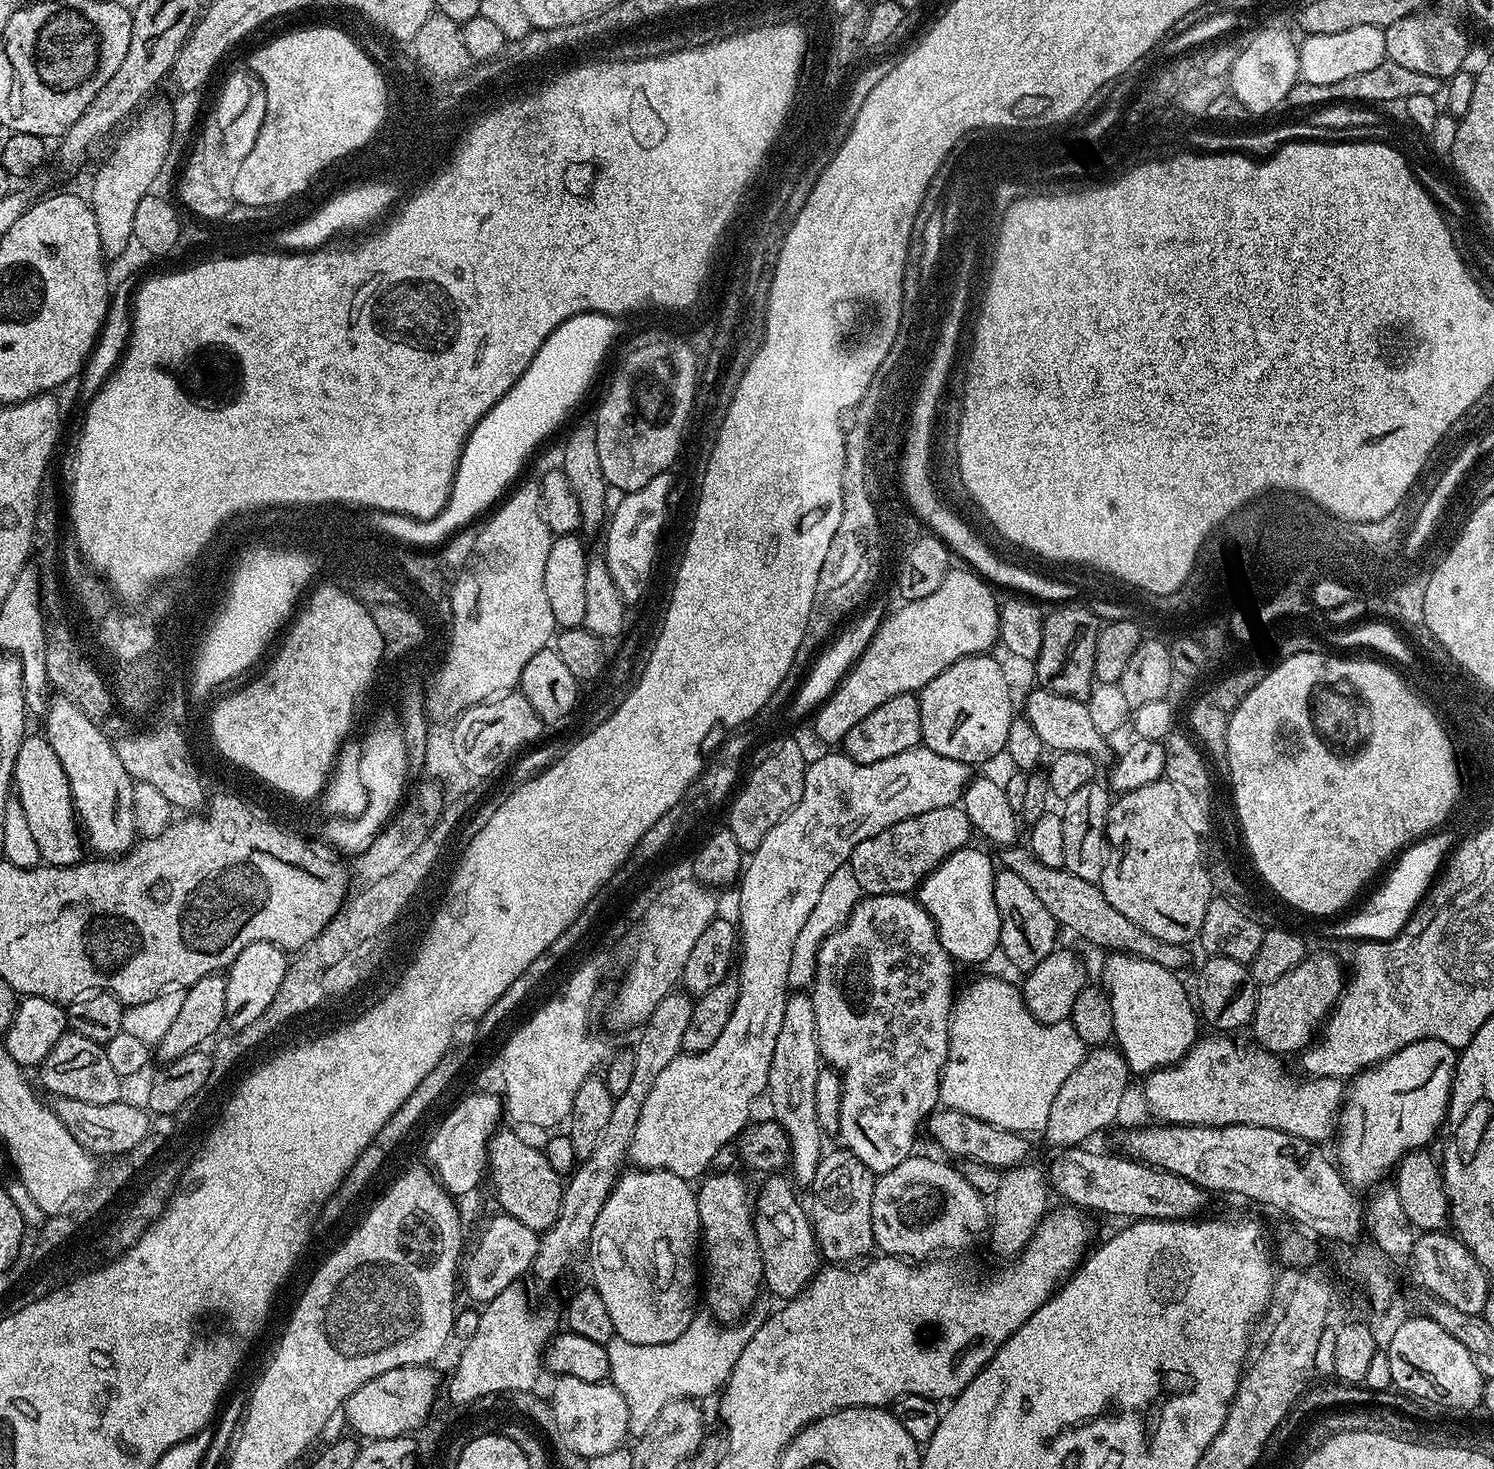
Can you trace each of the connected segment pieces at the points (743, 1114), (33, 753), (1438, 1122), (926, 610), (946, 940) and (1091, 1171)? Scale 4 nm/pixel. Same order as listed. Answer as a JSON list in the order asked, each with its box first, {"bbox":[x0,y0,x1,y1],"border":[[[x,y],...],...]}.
[{"bbox":[626,746,974,1182],"border":[[[923,746],[911,748],[902,754],[894,754],[894,758],[886,758],[882,762],[874,762],[873,764],[859,764],[836,750],[829,752],[832,752],[829,756],[820,756],[816,761],[813,759],[809,763],[808,770],[804,773],[802,798],[789,812],[780,817],[777,824],[772,826],[772,829],[766,834],[766,838],[762,838],[762,842],[749,855],[752,857],[749,860],[747,857],[746,863],[743,865],[742,875],[738,880],[738,889],[740,888],[738,936],[742,941],[742,951],[738,956],[740,976],[738,975],[738,1002],[734,1002],[734,1014],[730,1014],[730,1022],[726,1022],[726,1030],[722,1030],[722,1035],[715,1040],[714,1046],[710,1046],[710,1050],[684,1052],[675,1056],[670,1062],[670,1066],[666,1066],[666,1070],[662,1070],[662,1074],[658,1074],[654,1086],[650,1086],[650,1094],[646,1094],[646,1102],[642,1102],[642,1114],[638,1114],[638,1126],[634,1126],[634,1136],[628,1146],[626,1155],[629,1161],[633,1160],[636,1163],[633,1165],[637,1169],[662,1170],[689,1182],[699,1181],[713,1167],[713,1165],[711,1166],[712,1159],[731,1140],[733,1143],[740,1133],[748,1127],[750,1123],[748,1115],[752,1112],[752,1103],[759,1096],[761,1099],[765,1095],[768,1086],[768,1075],[770,1074],[770,1058],[774,1058],[774,1042],[778,1042],[778,1030],[782,1030],[782,1018],[786,1014],[786,1002],[790,995],[788,975],[791,974],[792,963],[794,963],[794,942],[798,942],[798,933],[802,931],[802,925],[806,923],[806,918],[810,918],[810,910],[814,910],[814,906],[818,903],[818,897],[822,895],[822,886],[826,886],[826,882],[830,879],[830,874],[834,874],[834,870],[838,870],[851,861],[852,851],[854,846],[858,846],[858,842],[866,842],[866,838],[874,838],[878,834],[882,834],[882,830],[886,830],[906,818],[926,814],[926,810],[938,810],[951,804],[959,805],[964,792],[968,788],[969,780],[973,779],[974,776],[973,769],[969,765],[954,762],[954,758],[942,758],[942,754],[934,754],[934,750]]]},{"bbox":[12,734,86,868],"border":[[[43,734],[25,735],[20,743],[16,765],[12,771],[14,796],[20,800],[27,825],[34,834],[38,854],[45,865],[54,868],[68,868],[85,859],[86,844],[82,839],[82,829],[78,823],[76,807],[72,801],[70,782],[50,746],[47,736]]]},{"bbox":[1338,1040,1457,1189],"border":[[[1419,1040],[1347,1081],[1342,1116],[1352,1120],[1352,1132],[1340,1140],[1338,1164],[1353,1189],[1375,1189],[1407,1152],[1427,1149],[1438,1136],[1446,1124],[1457,1059],[1457,1049],[1446,1042]]]},{"bbox":[814,566,999,746],"border":[[[964,566],[948,571],[942,586],[926,598],[901,603],[901,608],[880,623],[866,650],[852,665],[835,692],[814,712],[816,736],[828,746],[839,745],[866,714],[882,702],[907,692],[919,693],[928,674],[941,672],[967,656],[983,655],[999,641],[999,601],[991,585]]]},{"bbox":[919,846,1000,965],"border":[[[969,846],[950,854],[919,886],[919,902],[936,924],[938,938],[942,942],[946,954],[950,954],[953,961],[959,962],[961,965],[963,965],[962,963],[980,964],[983,960],[990,959],[992,955],[997,955],[1000,947],[1000,915],[998,906],[994,902],[996,874],[997,869],[994,867],[993,857],[991,855],[988,857],[980,848]]]},{"bbox":[1050,1146,1210,1221],"border":[[[1077,1146],[1063,1149],[1059,1153],[1060,1156],[1052,1164],[1052,1172],[1050,1168],[1050,1188],[1053,1193],[1056,1192],[1061,1196],[1061,1201],[1067,1202],[1071,1207],[1077,1210],[1087,1210],[1089,1213],[1092,1212],[1101,1212],[1104,1216],[1128,1216],[1129,1221],[1133,1220],[1187,1220],[1189,1218],[1196,1218],[1201,1215],[1200,1212],[1204,1207],[1207,1206],[1208,1200],[1210,1200],[1209,1193],[1205,1192],[1204,1189],[1194,1186],[1194,1182],[1190,1182],[1186,1178],[1182,1178],[1178,1174],[1170,1174],[1169,1172],[1163,1172],[1160,1168],[1152,1168],[1148,1164],[1142,1164],[1139,1160],[1133,1160],[1127,1155],[1119,1154],[1120,1156],[1107,1156],[1104,1152],[1087,1152],[1087,1147]]]}]

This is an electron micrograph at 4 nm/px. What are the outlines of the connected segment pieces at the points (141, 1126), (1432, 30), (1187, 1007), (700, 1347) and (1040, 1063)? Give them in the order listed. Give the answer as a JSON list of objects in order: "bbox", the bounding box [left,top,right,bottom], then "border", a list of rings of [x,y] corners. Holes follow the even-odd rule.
[{"bbox":[54,1096,150,1158],"border":[[[58,1096],[55,1097],[54,1107],[58,1118],[66,1126],[66,1130],[70,1130],[70,1134],[74,1134],[74,1142],[78,1142],[78,1146],[82,1146],[97,1158],[123,1157],[150,1135],[149,1113],[145,1109],[135,1108],[125,1102],[98,1106],[94,1102],[78,1102],[78,1098]]]},{"bbox":[1385,10,1468,78],"border":[[[1421,10],[1385,28],[1386,57],[1398,62],[1398,66],[1406,66],[1406,70],[1418,70],[1418,74],[1450,78],[1465,67],[1468,36],[1450,13],[1432,11]]]},{"bbox":[1098,951,1198,1074],"border":[[[1113,951],[1104,957],[1106,957],[1104,969],[1101,970],[1098,980],[1107,991],[1112,1011],[1114,1044],[1128,1064],[1129,1073],[1147,1074],[1156,1072],[1160,1068],[1168,1068],[1171,1064],[1177,1064],[1198,1039],[1198,1033],[1196,1033],[1198,1012],[1190,999],[1189,989],[1188,992],[1184,989],[1184,984],[1175,971],[1164,969],[1152,961],[1118,951]]]},{"bbox":[606,1315,758,1438],"border":[[[693,1315],[690,1326],[686,1326],[686,1330],[682,1330],[682,1334],[678,1334],[678,1338],[674,1338],[674,1342],[662,1342],[658,1346],[638,1346],[634,1342],[614,1338],[606,1345],[610,1358],[610,1382],[618,1390],[618,1394],[622,1394],[622,1398],[626,1398],[629,1437],[638,1438],[642,1434],[646,1434],[646,1430],[650,1430],[654,1418],[658,1418],[658,1410],[662,1410],[662,1406],[666,1406],[668,1402],[675,1400],[699,1401],[700,1396],[713,1395],[712,1397],[715,1397],[730,1378],[730,1374],[734,1370],[734,1362],[738,1362],[738,1354],[742,1354],[746,1342],[752,1340],[758,1327],[755,1319],[753,1321],[745,1319],[733,1326],[725,1326],[711,1315],[703,1315]]]},{"bbox":[940,976,1086,1134],"border":[[[984,976],[981,980],[973,982],[972,986],[959,995],[958,1003],[952,1009],[952,1025],[950,1026],[950,1042],[948,1043],[948,1057],[946,1058],[946,1066],[944,1073],[940,1075],[940,1104],[944,1108],[953,1108],[962,1114],[970,1114],[970,1118],[978,1118],[982,1122],[990,1122],[994,1126],[998,1126],[1002,1130],[1010,1130],[1021,1134],[1029,1134],[1028,1132],[1043,1133],[1044,1127],[1049,1121],[1050,1106],[1053,1105],[1055,1095],[1061,1089],[1064,1081],[1076,1070],[1080,1063],[1083,1062],[1086,1055],[1086,1045],[1082,1038],[1079,1037],[1078,1030],[1072,1022],[1063,1020],[1057,1024],[1043,1024],[1034,1019],[1030,1014],[1028,1007],[1024,1005],[1024,998],[1019,987],[1016,988],[1008,980],[999,980],[996,976]],[[976,1091],[981,1097],[992,1095],[996,1096],[996,1100],[984,1100],[978,1098],[974,1102],[968,1100],[968,1095]]]}]

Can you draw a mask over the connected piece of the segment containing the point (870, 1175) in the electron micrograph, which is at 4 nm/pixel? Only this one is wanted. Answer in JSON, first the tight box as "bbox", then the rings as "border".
{"bbox":[810,1151,877,1266],"border":[[[839,1151],[829,1156],[828,1153],[821,1155],[820,1165],[810,1185],[810,1219],[821,1257],[829,1265],[848,1266],[863,1261],[869,1255],[867,1252],[873,1251],[876,1242],[870,1222],[870,1202],[874,1202],[877,1173],[862,1166],[853,1152]]]}

